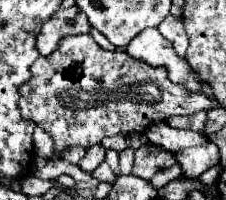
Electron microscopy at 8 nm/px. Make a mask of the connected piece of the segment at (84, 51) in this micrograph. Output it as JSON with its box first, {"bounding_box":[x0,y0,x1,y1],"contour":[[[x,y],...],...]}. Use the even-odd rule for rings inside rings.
{"bounding_box":[18,35,210,157],"contour":[[[68,35],[68,37],[64,37],[64,39],[60,41],[58,49],[56,49],[52,55],[48,55],[48,57],[38,57],[38,59],[34,61],[34,65],[30,67],[30,73],[32,73],[32,77],[18,89],[18,93],[20,93],[20,111],[22,111],[22,117],[24,117],[24,119],[34,121],[38,127],[42,127],[42,129],[54,139],[56,157],[60,157],[60,153],[66,151],[66,149],[70,149],[70,147],[80,145],[80,147],[88,149],[88,147],[92,147],[92,145],[96,145],[96,143],[102,143],[104,137],[112,137],[112,135],[118,135],[118,133],[122,133],[122,135],[128,135],[128,133],[144,133],[154,121],[166,121],[166,119],[172,117],[172,115],[190,115],[190,113],[198,113],[198,111],[208,111],[208,109],[210,109],[210,97],[208,97],[208,95],[204,95],[204,93],[188,93],[182,85],[172,83],[172,81],[168,79],[164,67],[150,67],[148,63],[142,63],[142,61],[130,57],[126,51],[114,51],[114,53],[104,51],[102,47],[98,47],[98,43],[96,43],[90,35]]]}

